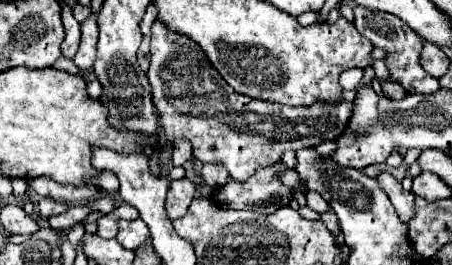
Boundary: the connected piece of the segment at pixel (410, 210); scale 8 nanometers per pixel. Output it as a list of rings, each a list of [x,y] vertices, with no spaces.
[[[380,173],[378,183],[388,193],[402,223],[408,223],[414,217],[414,195],[410,191],[404,191],[402,185],[390,173]]]

